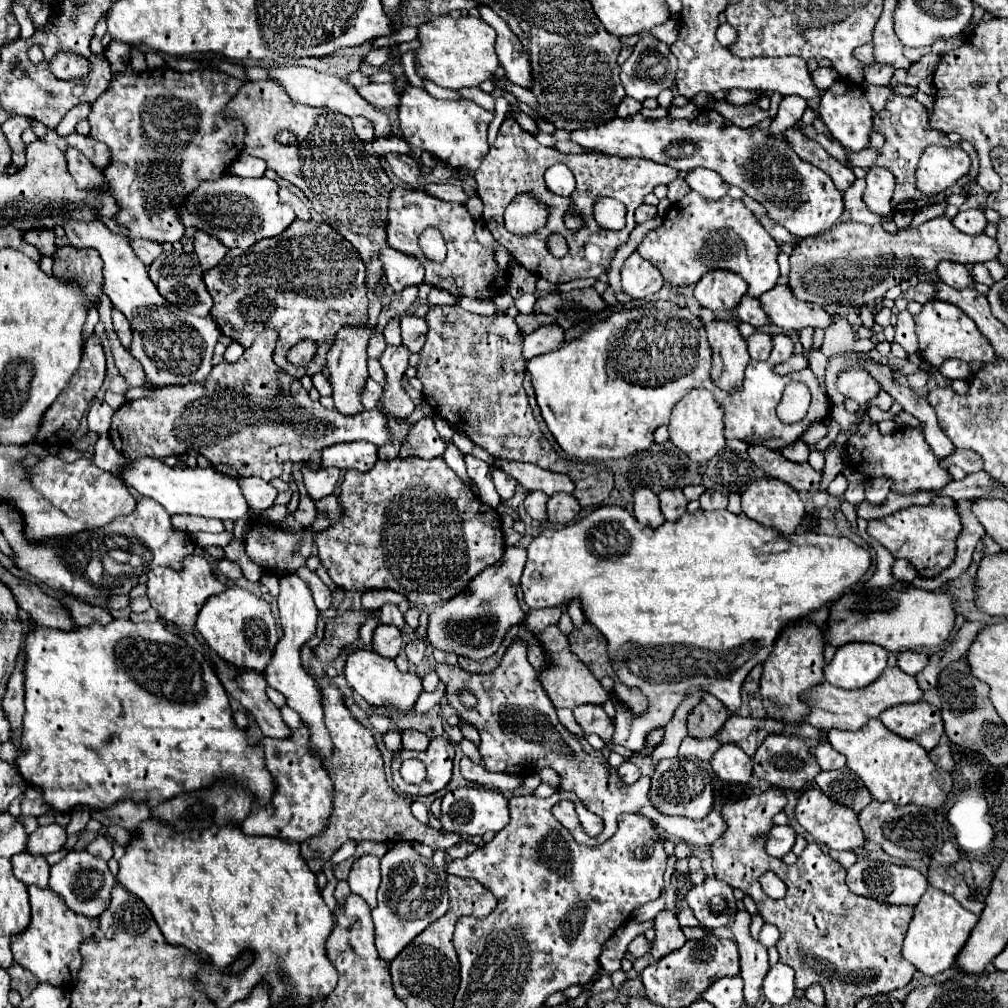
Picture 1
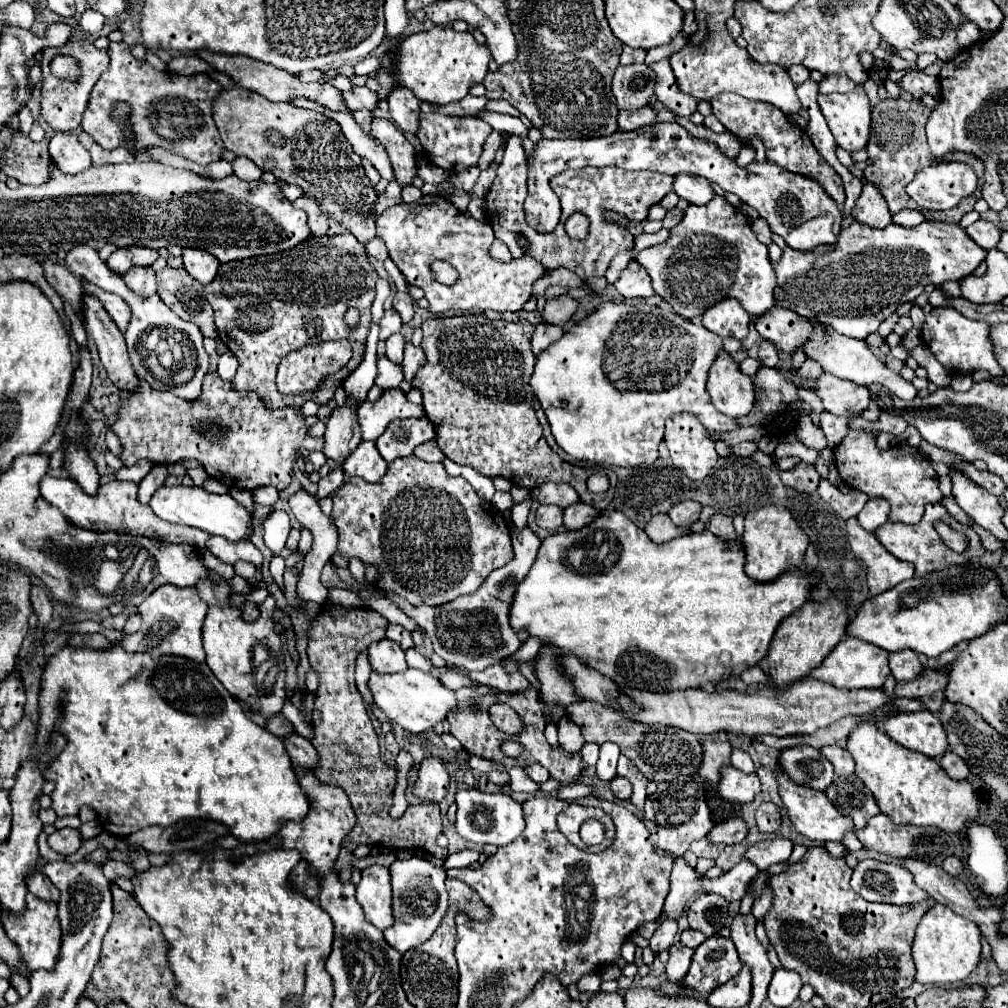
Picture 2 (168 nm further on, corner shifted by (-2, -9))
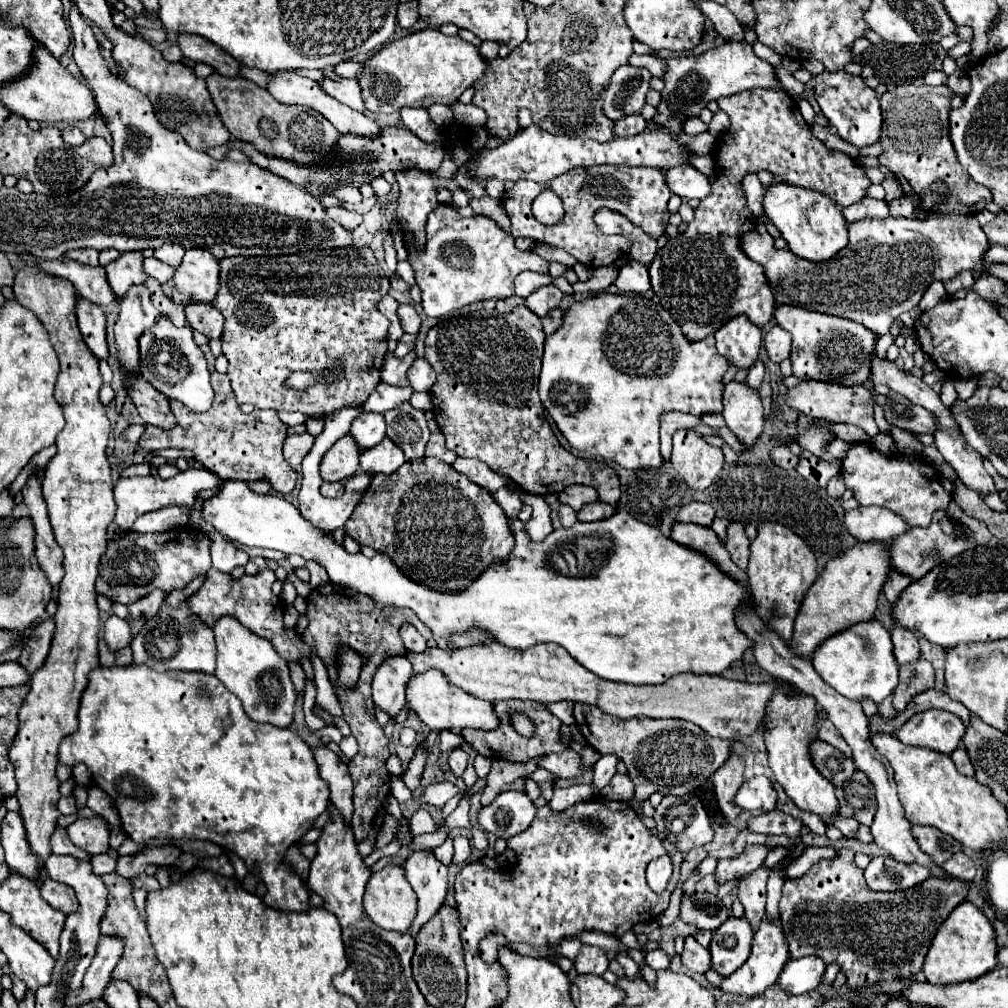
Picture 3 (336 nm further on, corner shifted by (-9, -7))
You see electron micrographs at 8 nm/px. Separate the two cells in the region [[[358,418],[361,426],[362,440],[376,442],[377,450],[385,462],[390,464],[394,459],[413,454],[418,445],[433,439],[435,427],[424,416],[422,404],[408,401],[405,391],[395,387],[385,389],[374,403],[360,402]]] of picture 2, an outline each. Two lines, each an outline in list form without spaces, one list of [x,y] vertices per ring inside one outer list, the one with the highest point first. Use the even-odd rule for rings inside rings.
[[[399,387],[385,389],[381,397],[374,403],[360,402],[358,418],[362,440],[376,442],[389,423],[396,419],[403,420],[423,416],[422,404],[410,403],[403,389],[399,389]]]
[[[427,416],[396,419],[389,423],[382,435],[376,439],[376,447],[385,462],[413,454],[418,445],[433,439],[435,427]]]

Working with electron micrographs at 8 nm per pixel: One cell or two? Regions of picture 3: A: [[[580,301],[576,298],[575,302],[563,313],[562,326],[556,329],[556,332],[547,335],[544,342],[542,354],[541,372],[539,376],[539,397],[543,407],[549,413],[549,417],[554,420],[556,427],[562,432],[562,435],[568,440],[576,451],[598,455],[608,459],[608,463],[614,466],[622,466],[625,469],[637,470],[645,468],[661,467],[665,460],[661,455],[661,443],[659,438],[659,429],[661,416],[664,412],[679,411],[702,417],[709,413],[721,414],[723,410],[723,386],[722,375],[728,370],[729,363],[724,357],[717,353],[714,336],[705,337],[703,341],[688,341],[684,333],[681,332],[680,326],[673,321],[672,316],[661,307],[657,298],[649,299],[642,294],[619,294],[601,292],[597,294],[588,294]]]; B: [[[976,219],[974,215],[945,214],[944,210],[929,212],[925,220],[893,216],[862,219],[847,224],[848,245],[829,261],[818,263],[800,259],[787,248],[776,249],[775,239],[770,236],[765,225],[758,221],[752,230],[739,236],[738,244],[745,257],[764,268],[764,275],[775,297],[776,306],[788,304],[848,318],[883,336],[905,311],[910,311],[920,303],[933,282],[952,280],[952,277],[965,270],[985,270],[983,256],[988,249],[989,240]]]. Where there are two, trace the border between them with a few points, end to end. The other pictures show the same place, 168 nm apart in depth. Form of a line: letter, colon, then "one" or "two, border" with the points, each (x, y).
A: one
B: one

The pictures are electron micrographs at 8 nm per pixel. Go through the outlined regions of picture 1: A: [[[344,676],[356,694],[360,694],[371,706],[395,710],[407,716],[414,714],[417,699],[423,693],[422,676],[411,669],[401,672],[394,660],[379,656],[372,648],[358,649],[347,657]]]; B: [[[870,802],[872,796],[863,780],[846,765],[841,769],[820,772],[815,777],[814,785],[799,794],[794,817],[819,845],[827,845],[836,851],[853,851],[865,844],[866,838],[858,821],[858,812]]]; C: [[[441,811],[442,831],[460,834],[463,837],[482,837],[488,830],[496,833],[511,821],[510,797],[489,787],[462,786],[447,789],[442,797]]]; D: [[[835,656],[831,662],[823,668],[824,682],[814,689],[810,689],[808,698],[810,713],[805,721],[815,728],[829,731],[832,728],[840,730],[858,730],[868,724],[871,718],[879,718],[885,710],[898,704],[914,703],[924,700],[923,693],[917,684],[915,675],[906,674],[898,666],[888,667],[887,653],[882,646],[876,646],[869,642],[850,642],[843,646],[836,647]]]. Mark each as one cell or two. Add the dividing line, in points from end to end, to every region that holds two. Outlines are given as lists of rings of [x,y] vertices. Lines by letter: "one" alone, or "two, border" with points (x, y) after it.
A: one
B: two, border (814, 785), (832, 801), (846, 805), (857, 813)
C: one
D: two, border (887, 666), (869, 685), (863, 688), (840, 688), (826, 680), (824, 681)

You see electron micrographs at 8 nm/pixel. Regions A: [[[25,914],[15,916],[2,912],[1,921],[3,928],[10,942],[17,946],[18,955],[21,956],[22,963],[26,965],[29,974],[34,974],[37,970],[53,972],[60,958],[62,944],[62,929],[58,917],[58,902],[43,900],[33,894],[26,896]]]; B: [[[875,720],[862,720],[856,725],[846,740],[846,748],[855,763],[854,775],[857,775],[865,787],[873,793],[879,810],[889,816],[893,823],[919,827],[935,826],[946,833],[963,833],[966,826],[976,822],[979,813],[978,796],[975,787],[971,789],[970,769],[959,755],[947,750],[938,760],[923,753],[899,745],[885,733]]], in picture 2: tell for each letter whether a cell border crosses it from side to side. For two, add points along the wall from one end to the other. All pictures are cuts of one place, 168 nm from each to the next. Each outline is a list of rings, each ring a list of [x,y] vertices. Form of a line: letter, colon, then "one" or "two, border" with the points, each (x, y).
A: one
B: two, border (938, 760), (940, 767), (951, 777), (955, 779), (968, 778)

